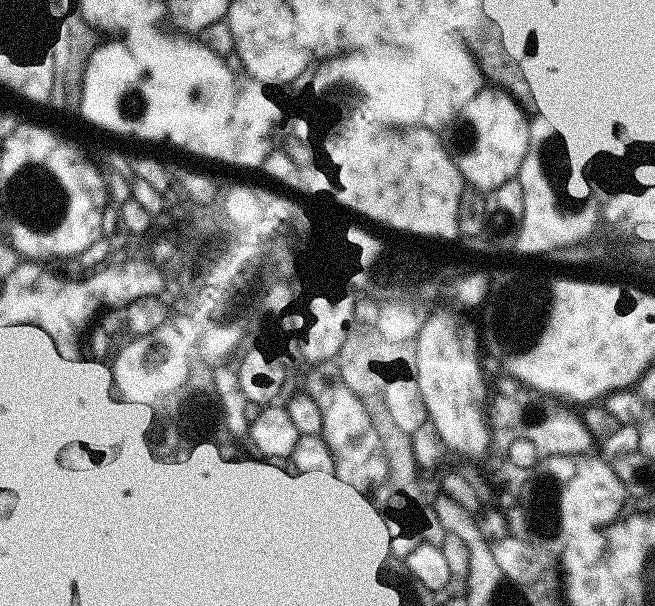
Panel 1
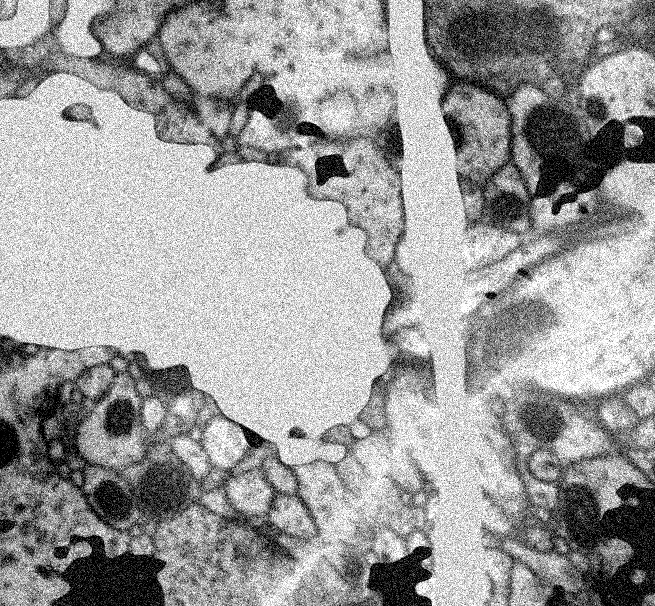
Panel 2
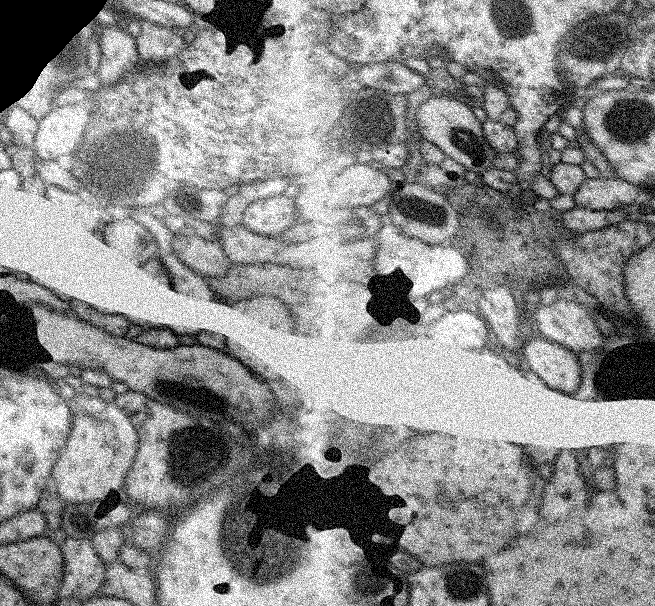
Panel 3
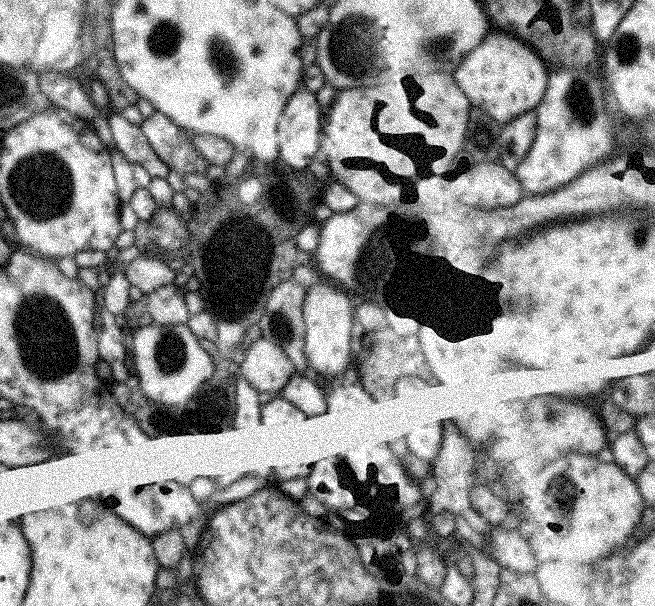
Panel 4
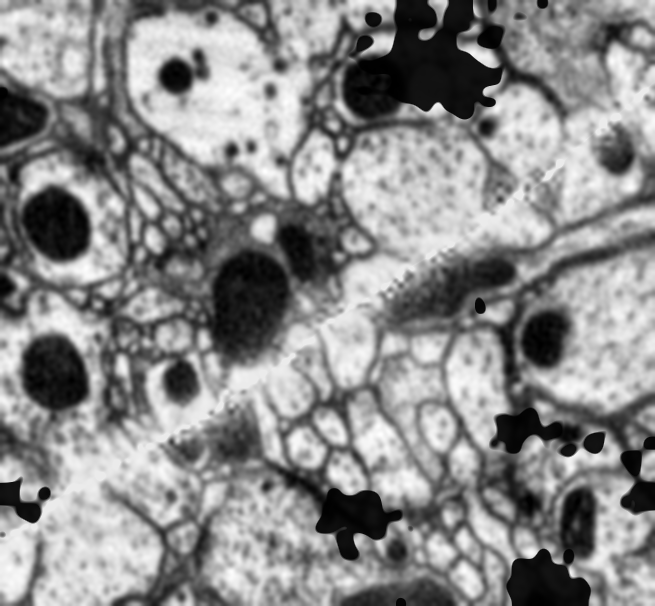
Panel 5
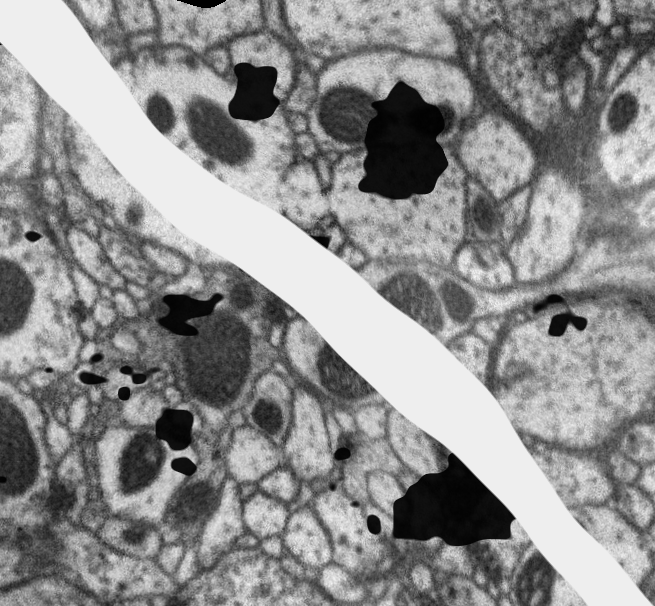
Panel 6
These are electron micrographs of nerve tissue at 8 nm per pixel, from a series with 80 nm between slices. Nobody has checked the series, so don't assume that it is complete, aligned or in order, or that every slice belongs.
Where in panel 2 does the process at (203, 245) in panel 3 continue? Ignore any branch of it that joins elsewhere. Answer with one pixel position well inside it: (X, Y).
(394, 552)

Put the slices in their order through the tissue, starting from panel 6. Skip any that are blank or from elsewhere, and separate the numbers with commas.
6, 4, 5, 1, 2, 3

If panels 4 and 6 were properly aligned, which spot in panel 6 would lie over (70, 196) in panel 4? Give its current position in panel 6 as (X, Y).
(28, 312)

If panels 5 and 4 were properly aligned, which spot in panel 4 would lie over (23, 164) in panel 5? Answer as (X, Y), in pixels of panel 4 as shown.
(12, 132)

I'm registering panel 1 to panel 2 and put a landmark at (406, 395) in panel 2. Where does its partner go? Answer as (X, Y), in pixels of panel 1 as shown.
(443, 344)

